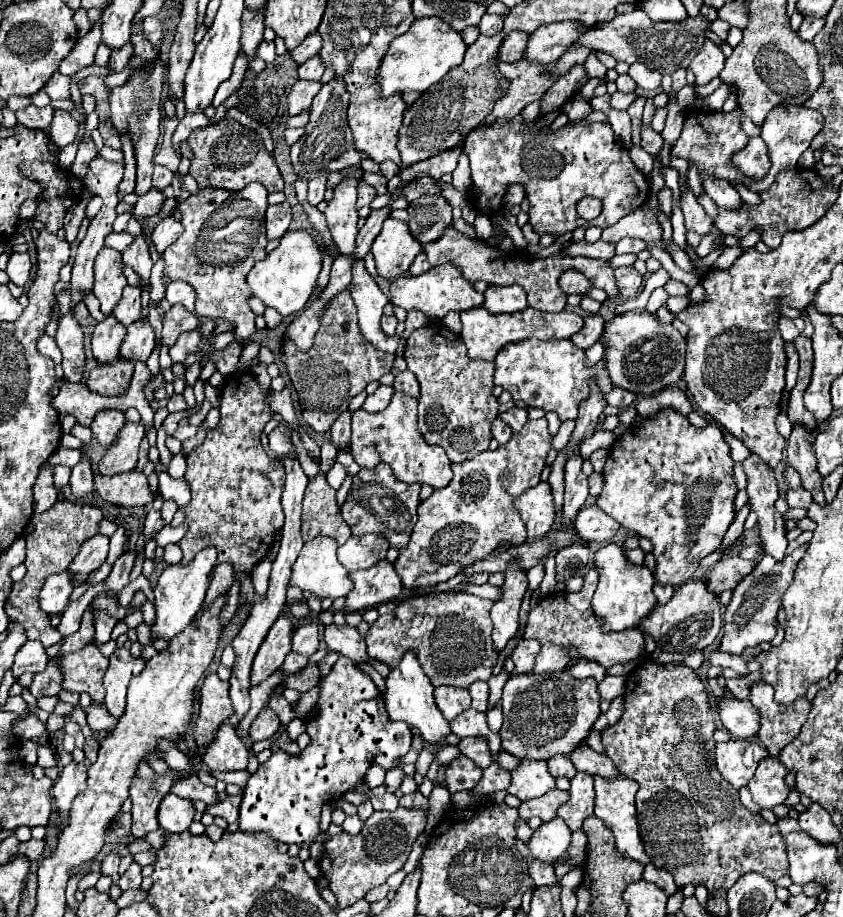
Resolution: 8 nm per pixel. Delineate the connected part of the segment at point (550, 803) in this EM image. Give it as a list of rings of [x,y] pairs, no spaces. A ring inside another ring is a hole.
[[[554,789],[554,791],[548,791],[546,795],[542,795],[542,797],[524,801],[520,805],[518,813],[520,813],[520,817],[524,821],[528,821],[532,817],[540,817],[542,821],[548,821],[548,819],[556,819],[558,817],[558,807],[564,805],[566,801],[568,801],[568,791]]]

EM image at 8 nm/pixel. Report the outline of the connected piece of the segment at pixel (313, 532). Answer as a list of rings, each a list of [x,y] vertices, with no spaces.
[[[322,475],[310,479],[302,509],[302,539],[312,541],[318,535],[332,537],[338,545],[350,537],[350,527],[336,505],[336,491]]]

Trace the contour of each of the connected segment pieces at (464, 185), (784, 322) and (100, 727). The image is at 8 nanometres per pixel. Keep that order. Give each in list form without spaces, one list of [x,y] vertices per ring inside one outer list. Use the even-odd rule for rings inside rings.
[[[460,153],[458,167],[456,167],[456,171],[452,173],[452,177],[454,177],[452,183],[456,183],[456,189],[466,195],[468,189],[470,189],[470,185],[472,185],[472,179],[470,179],[470,163],[468,163],[468,157],[466,157],[464,153]]]
[[[780,317],[780,321],[778,321],[778,329],[780,329],[784,341],[794,341],[794,339],[800,335],[800,331],[798,331],[796,325],[794,325],[794,321],[790,321],[788,317]]]
[[[92,703],[86,711],[86,719],[88,719],[88,725],[92,731],[106,731],[106,729],[112,729],[118,719],[112,717],[112,715],[106,715],[106,707],[102,703]]]

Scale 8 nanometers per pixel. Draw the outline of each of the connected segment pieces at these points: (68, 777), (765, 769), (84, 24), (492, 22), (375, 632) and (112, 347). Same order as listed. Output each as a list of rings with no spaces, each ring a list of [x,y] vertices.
[[[72,761],[72,763],[68,763],[68,765],[62,769],[58,781],[56,781],[54,787],[52,787],[54,803],[56,803],[56,807],[58,807],[60,817],[64,817],[64,819],[68,817],[72,799],[74,799],[80,791],[84,791],[86,779],[88,779],[88,775],[86,775],[84,763]]]
[[[760,761],[752,781],[748,783],[754,803],[768,809],[784,803],[788,797],[788,785],[784,781],[786,773],[788,769],[782,767],[780,761]]]
[[[82,8],[78,9],[74,13],[73,20],[76,24],[79,37],[83,37],[89,32],[91,25],[86,10]]]
[[[486,13],[478,27],[480,27],[480,33],[484,33],[484,35],[496,35],[496,33],[502,31],[502,25],[504,25],[504,17]]]
[[[428,593],[428,595],[418,595],[418,597],[410,597],[410,599],[406,599],[406,601],[402,601],[402,603],[398,603],[396,605],[396,609],[392,611],[392,613],[388,613],[388,615],[380,615],[372,625],[370,625],[370,629],[368,629],[368,635],[364,637],[366,639],[366,645],[368,645],[368,637],[370,637],[370,657],[372,659],[376,659],[376,661],[380,661],[380,663],[384,663],[384,665],[388,665],[390,669],[392,667],[396,667],[396,663],[404,657],[404,653],[406,651],[414,651],[416,653],[416,657],[418,657],[418,661],[420,661],[420,665],[422,665],[422,669],[424,669],[424,673],[430,677],[430,681],[432,681],[432,685],[434,687],[440,687],[440,685],[450,685],[450,687],[470,687],[474,681],[488,681],[490,677],[492,677],[492,669],[494,669],[494,665],[496,665],[496,659],[498,659],[498,653],[494,651],[494,643],[492,643],[492,619],[490,619],[490,607],[492,607],[492,601],[486,601],[486,599],[480,599],[480,597],[474,597],[474,595],[466,595],[466,593]]]
[[[112,315],[96,325],[92,335],[92,355],[98,363],[112,363],[118,359],[120,341],[126,335],[126,327],[120,325]]]

